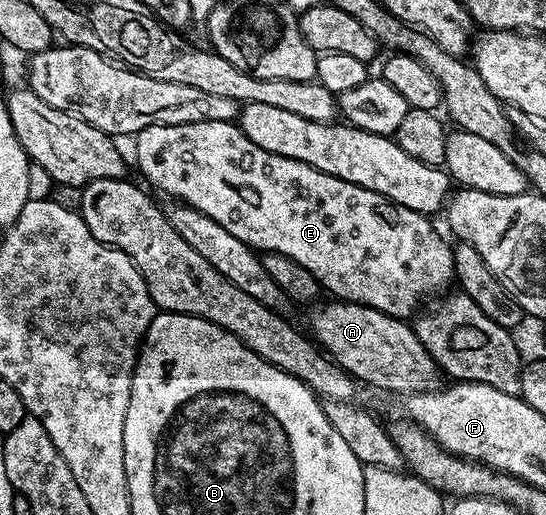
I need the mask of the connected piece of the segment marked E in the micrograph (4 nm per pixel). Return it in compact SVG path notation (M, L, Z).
M237 122L152 125L138 132L136 142L138 167L156 190L170 195L166 197L171 200L200 209L200 213L224 225L232 237L240 237L240 241L255 251L274 251L304 265L304 269L339 300L359 303L405 320L410 317L406 315L413 316L419 310L421 295L434 295L455 282L454 248L438 236L427 216L385 199L380 193L372 193L372 189L317 171L309 163L268 153L260 149L260 145L248 141Z

